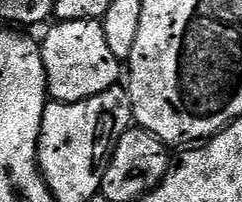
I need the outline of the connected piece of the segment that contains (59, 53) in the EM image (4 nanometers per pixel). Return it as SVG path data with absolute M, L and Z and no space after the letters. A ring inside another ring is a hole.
M88 20L59 21L51 25L46 39L41 39L42 59L46 73L46 89L55 102L79 102L92 96L100 96L108 88L119 85L124 74L123 63L112 56L108 48L108 36L104 36L101 21ZM58 25L58 26L54 26Z

